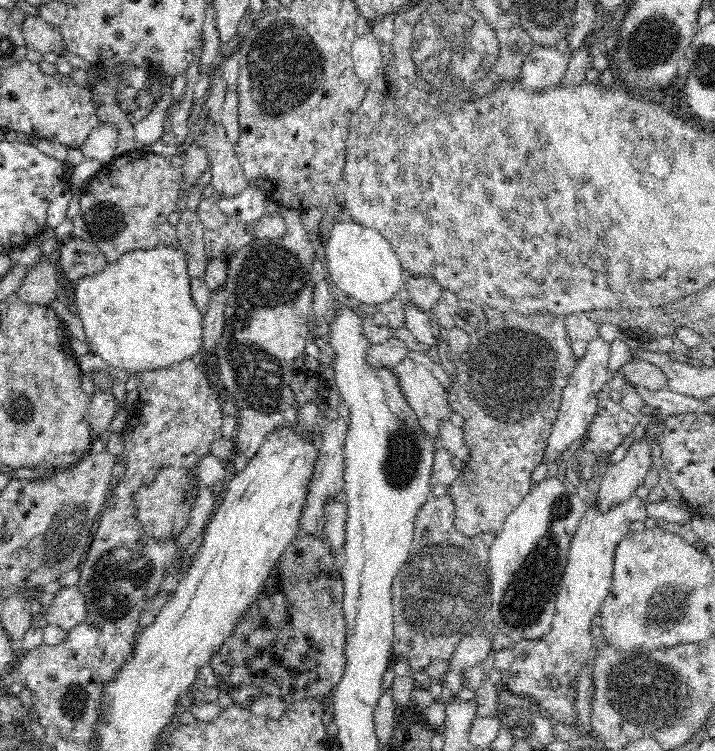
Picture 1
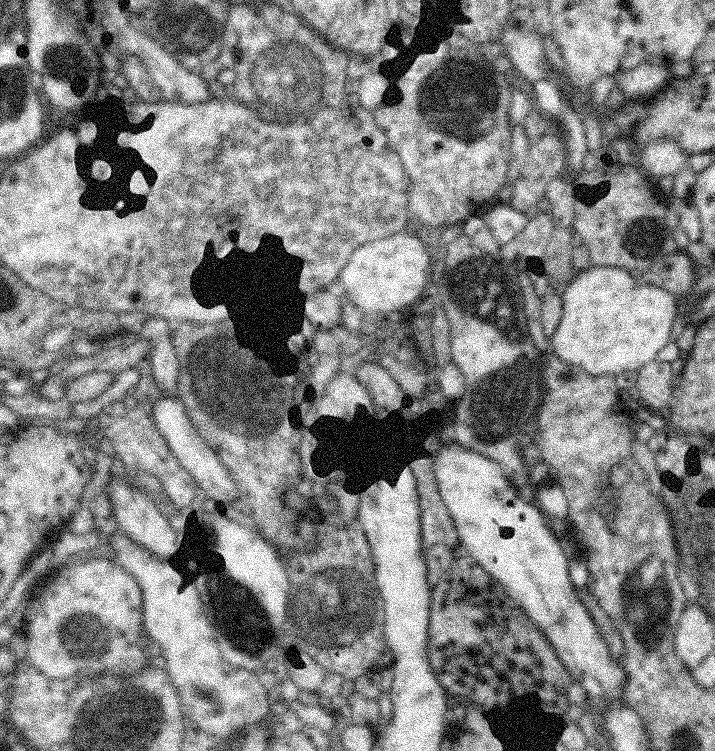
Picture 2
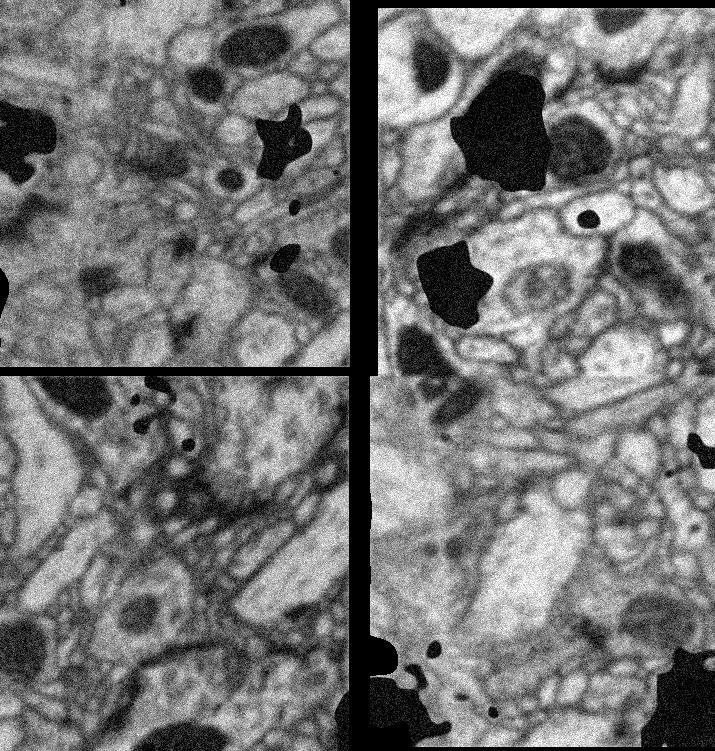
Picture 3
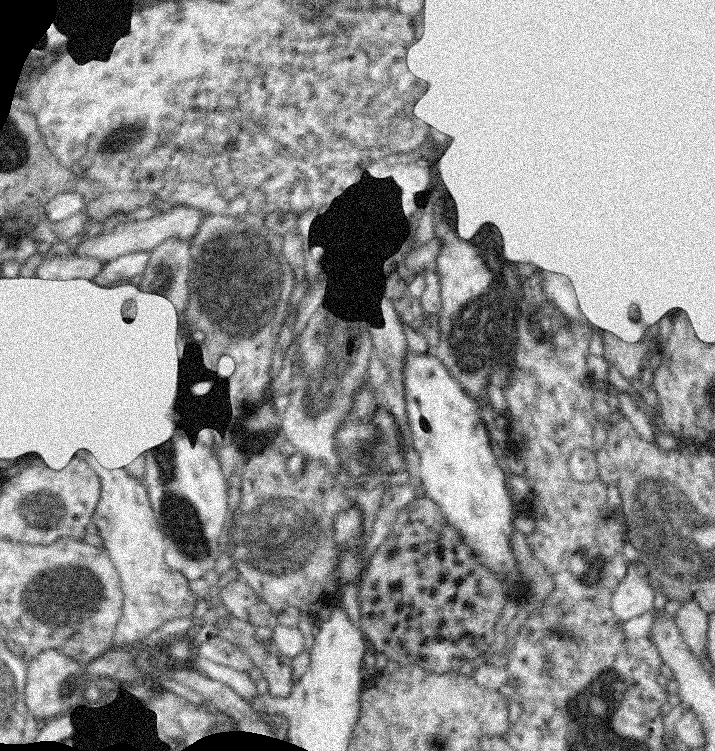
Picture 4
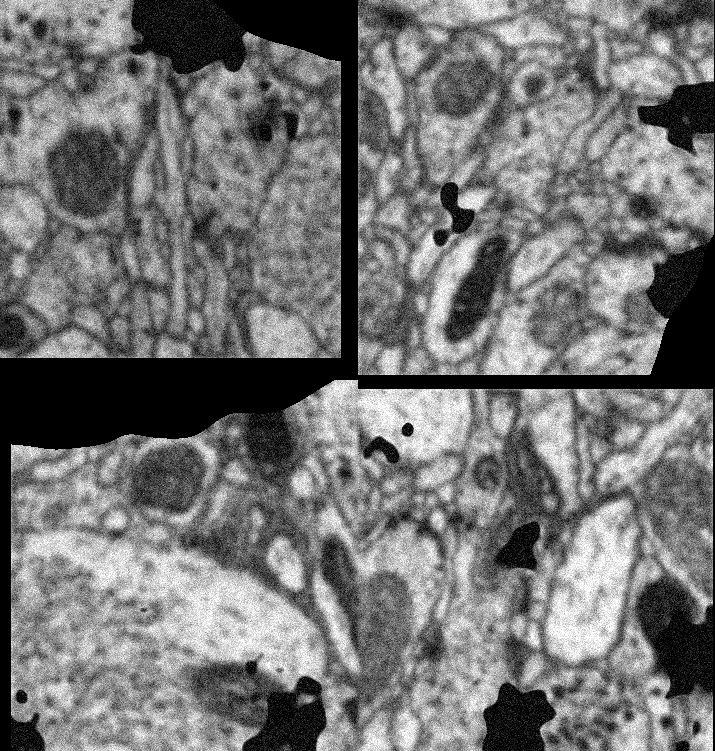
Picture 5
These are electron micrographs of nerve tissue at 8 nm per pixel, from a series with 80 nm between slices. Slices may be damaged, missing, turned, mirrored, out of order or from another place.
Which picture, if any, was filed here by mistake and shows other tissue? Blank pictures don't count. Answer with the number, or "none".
3

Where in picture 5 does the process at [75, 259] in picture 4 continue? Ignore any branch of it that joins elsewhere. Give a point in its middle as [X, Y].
[644, 75]

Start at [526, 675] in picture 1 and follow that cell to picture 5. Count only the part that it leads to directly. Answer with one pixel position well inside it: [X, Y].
[540, 321]

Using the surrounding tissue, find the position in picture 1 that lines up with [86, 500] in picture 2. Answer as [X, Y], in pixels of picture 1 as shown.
[660, 479]

